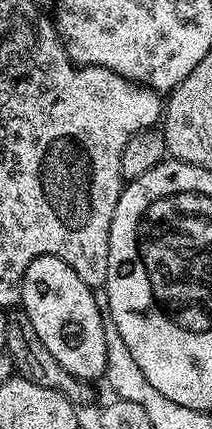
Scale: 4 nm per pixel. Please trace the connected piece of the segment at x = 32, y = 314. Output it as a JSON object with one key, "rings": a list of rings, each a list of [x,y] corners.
{"rings":[[[53,255],[33,259],[25,271],[21,309],[29,315],[37,339],[49,347],[53,359],[57,359],[69,375],[88,383],[95,383],[107,372],[105,313],[97,305],[95,292],[69,263]]]}

